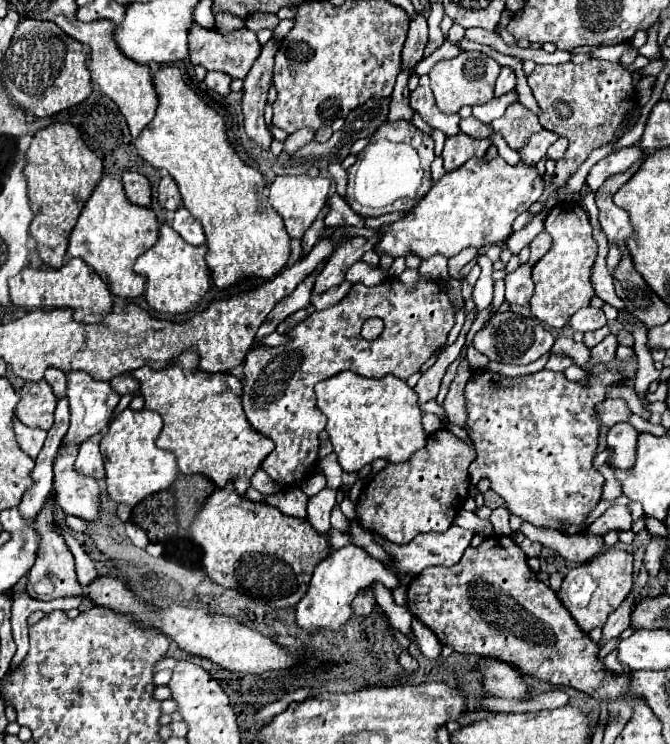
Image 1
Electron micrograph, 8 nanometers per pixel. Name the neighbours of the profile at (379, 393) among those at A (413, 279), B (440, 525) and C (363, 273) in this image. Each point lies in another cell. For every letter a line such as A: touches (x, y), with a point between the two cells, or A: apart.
A: apart
B: touches (412, 454)
C: apart

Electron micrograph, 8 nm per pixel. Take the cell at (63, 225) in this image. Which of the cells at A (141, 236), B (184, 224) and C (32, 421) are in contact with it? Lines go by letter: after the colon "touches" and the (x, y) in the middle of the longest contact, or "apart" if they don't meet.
A: touches (80, 212)
B: apart
C: apart

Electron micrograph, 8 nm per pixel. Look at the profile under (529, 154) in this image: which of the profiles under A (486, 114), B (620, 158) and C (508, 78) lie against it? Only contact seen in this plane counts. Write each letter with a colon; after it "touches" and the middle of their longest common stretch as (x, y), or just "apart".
A: apart
B: apart
C: apart

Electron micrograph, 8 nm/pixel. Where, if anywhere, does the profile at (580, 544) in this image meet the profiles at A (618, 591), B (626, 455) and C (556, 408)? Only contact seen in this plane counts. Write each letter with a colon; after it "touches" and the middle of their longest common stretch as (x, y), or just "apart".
A: touches (591, 557)
B: apart
C: touches (541, 527)

